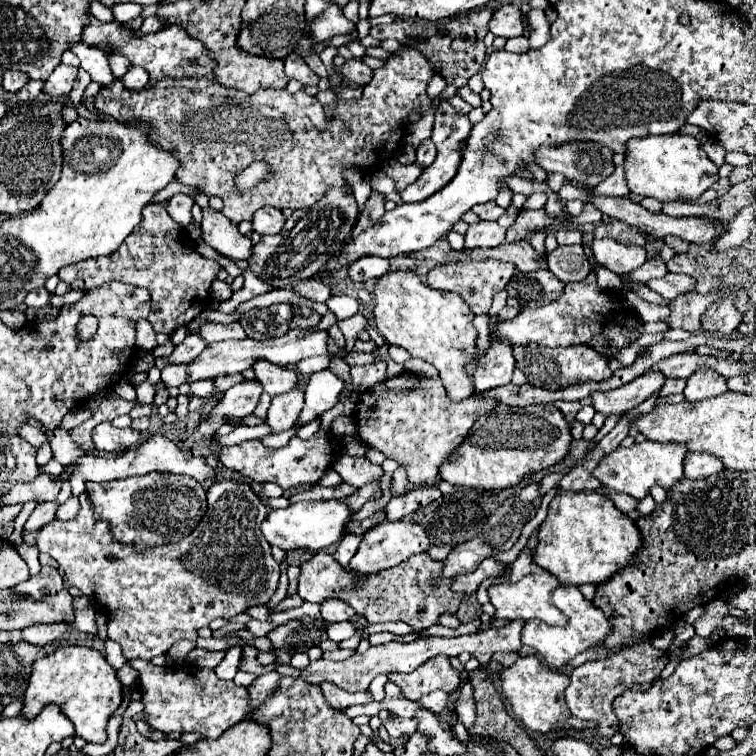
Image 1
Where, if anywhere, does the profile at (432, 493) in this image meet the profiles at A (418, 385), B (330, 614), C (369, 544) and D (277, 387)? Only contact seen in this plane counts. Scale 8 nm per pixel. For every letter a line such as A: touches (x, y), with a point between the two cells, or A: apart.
A: touches (421, 485)
B: apart
C: touches (396, 520)
D: apart

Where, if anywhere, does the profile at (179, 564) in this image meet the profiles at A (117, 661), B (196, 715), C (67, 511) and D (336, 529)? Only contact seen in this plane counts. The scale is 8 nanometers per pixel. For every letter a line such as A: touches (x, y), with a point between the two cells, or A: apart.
A: touches (120, 647)
B: touches (139, 658)
C: touches (77, 513)
D: touches (262, 532)

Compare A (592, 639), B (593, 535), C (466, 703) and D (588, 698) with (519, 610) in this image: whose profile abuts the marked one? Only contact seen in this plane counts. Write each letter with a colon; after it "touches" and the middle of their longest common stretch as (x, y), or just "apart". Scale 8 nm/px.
A: touches (554, 604)
B: touches (540, 565)
C: apart
D: apart

